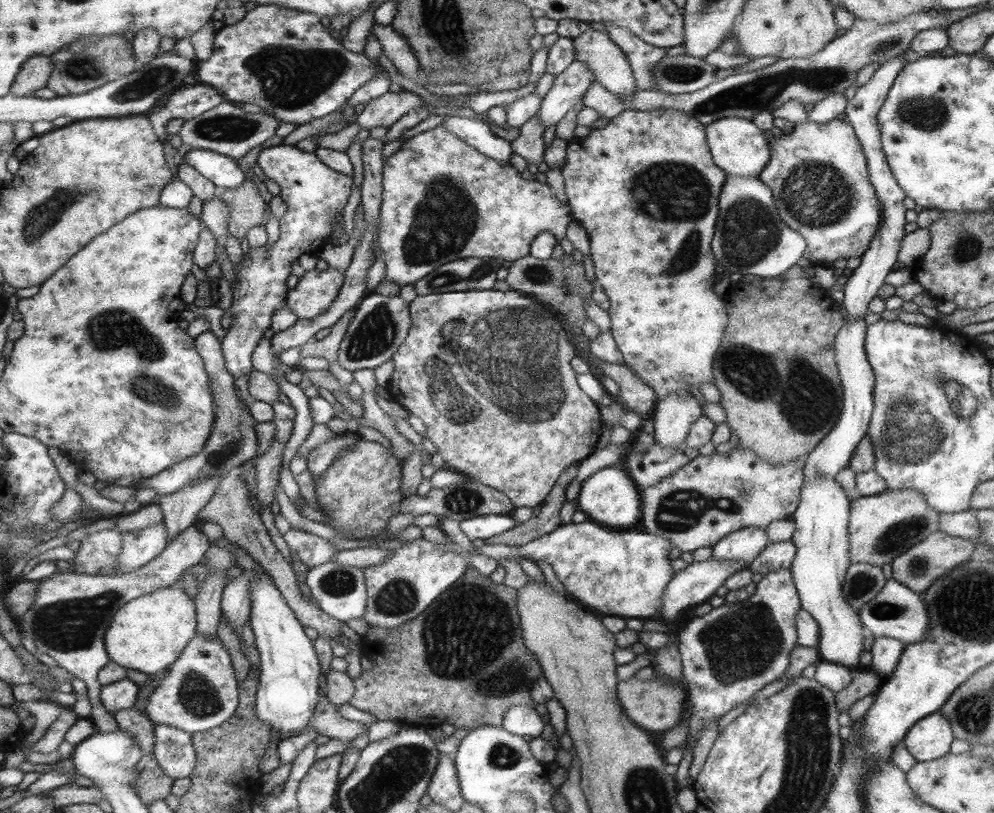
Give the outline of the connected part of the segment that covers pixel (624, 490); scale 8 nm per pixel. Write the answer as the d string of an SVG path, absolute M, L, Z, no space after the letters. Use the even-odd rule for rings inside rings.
M605 466L580 481L580 489L575 500L576 510L588 516L592 522L603 522L603 527L617 531L627 531L639 520L639 494L637 486L629 480L629 476L617 466Z

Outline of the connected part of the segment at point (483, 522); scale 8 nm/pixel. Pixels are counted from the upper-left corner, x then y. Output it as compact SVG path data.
M487 514L485 516L474 516L467 520L458 522L459 530L471 541L473 539L491 538L503 534L509 528L515 526L513 517L503 514Z

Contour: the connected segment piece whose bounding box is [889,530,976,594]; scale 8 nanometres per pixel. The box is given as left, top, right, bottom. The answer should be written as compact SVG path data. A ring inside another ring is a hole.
M937 530L931 533L925 541L919 542L919 544L889 563L892 571L891 579L903 584L908 590L923 594L925 590L930 589L930 585L934 581L973 558L976 546L973 543L974 541L973 539L959 538L945 534L942 530Z

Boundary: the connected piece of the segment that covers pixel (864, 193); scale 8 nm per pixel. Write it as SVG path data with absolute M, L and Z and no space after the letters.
M807 119L806 122L794 124L791 133L783 133L779 138L773 136L769 146L770 160L757 178L771 190L779 219L803 237L806 246L802 257L810 262L810 266L832 264L837 258L846 260L865 253L882 225L882 204L878 202L870 182L866 156L863 156L865 152L853 127L845 120L815 123Z

